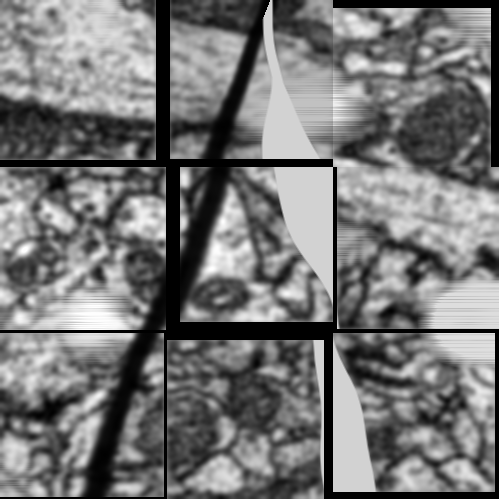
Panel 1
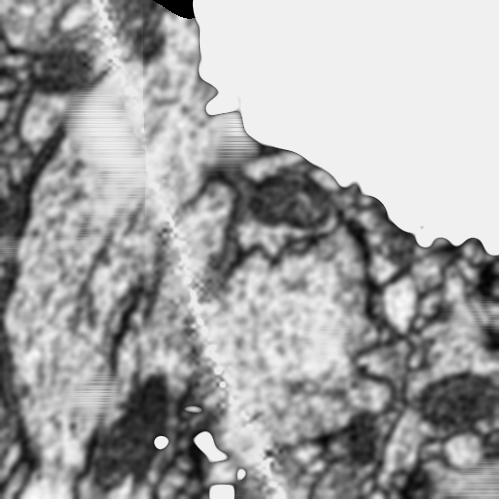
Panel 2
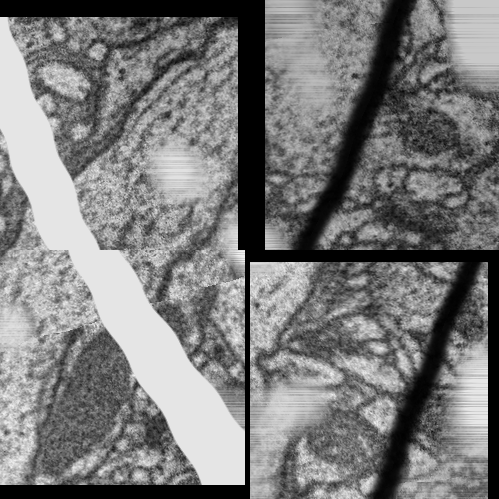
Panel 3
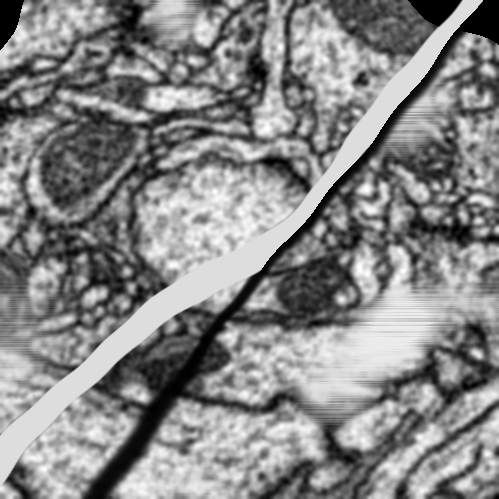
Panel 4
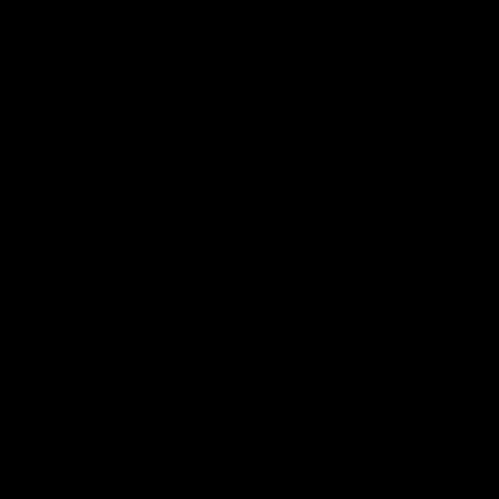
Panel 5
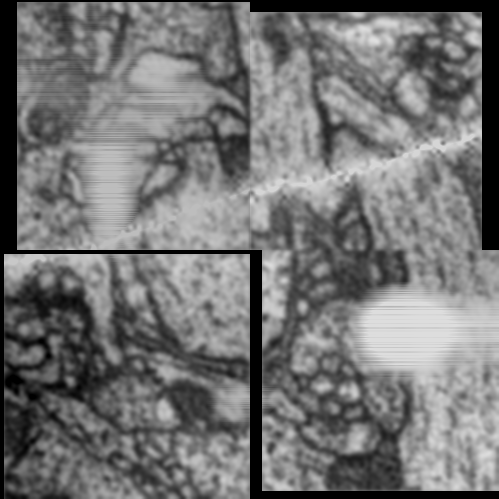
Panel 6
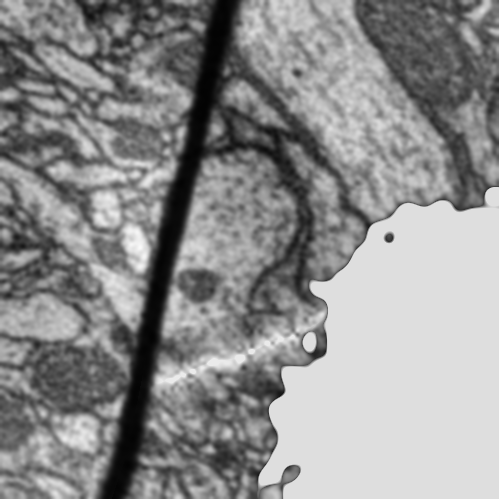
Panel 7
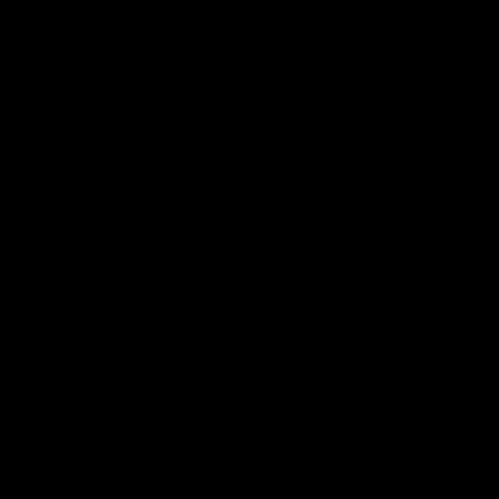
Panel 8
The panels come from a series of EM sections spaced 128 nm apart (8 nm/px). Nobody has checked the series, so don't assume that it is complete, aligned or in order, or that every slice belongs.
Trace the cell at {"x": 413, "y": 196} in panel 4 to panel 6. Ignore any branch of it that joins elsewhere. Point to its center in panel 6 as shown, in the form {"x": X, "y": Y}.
{"x": 106, "y": 43}

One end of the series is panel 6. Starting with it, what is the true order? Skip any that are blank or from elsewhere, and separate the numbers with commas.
6, 4, 3, 2, 7, 1

